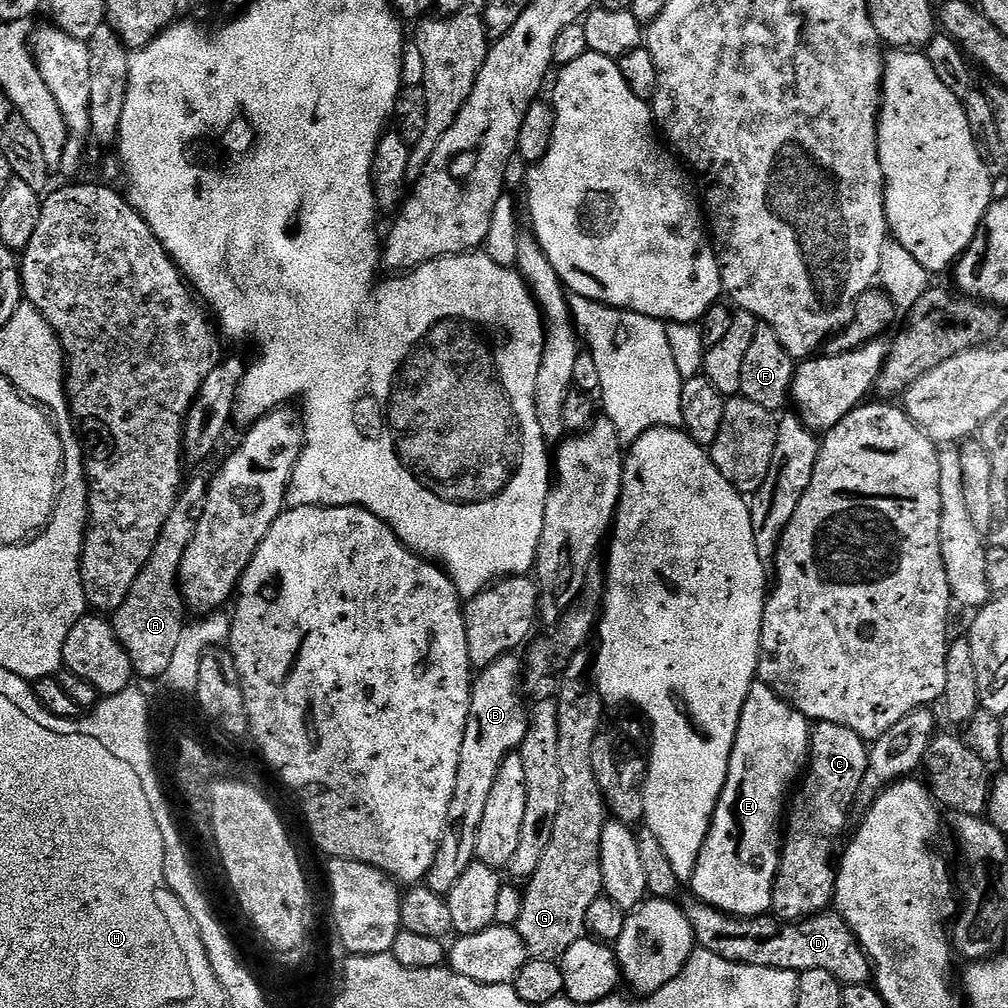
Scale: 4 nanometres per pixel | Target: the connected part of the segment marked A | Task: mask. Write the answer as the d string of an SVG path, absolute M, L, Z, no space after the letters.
M196 476L183 485L176 497L176 504L170 510L170 518L166 518L166 526L162 526L162 534L158 534L158 542L138 578L134 578L134 586L130 586L130 594L126 594L126 602L111 617L112 629L116 631L118 642L126 650L132 663L133 673L144 680L159 681L169 669L178 640L186 627L184 612L186 605L180 592L180 567L182 558L194 538L194 530L198 530L198 522L202 518L202 510L208 493L209 477Z

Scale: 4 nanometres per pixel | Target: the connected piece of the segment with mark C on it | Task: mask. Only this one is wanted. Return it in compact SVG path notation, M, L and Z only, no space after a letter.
M819 722L811 729L808 750L806 771L803 773L802 783L799 785L799 787L801 786L800 793L796 797L794 797L795 795L791 797L790 807L786 812L780 865L772 887L770 912L781 922L804 920L807 916L816 916L833 903L836 894L838 857L841 855L842 845L846 840L844 831L848 828L848 815L854 812L856 795L868 769L869 745L861 736L854 734L854 730L850 730L846 726L838 726L834 722Z

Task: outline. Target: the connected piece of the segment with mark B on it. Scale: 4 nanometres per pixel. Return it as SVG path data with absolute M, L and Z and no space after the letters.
M509 654L498 658L498 662L494 662L489 668L483 669L472 681L472 701L470 702L470 714L468 715L468 721L466 722L466 734L462 738L462 754L458 758L458 778L454 782L454 798L450 802L450 810L448 811L448 817L446 818L446 826L444 827L444 833L440 839L440 845L438 846L438 854L434 858L432 863L432 869L428 871L426 877L426 887L430 890L437 892L439 896L447 897L450 890L454 890L454 882L458 882L458 878L462 878L462 873L466 871L466 866L470 866L476 860L476 839L478 838L478 826L482 826L482 810L486 810L486 802L490 798L490 789L494 786L494 778L498 778L498 770L502 766L502 762L506 762L506 758L513 755L519 749L522 738L526 738L526 730L528 729L528 717L529 713L526 711L526 704L524 708L524 700L520 697L520 688L522 689L522 660L519 655Z

